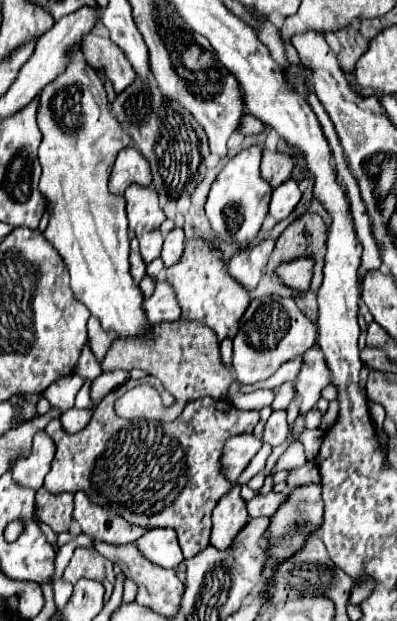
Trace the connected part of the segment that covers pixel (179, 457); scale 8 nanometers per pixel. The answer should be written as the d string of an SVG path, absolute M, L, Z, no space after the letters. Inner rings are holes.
M130 379L118 389L114 389L112 393L108 393L96 407L88 427L82 429L80 433L68 435L62 429L60 419L52 419L46 425L46 433L56 445L56 457L52 461L52 469L46 475L44 487L50 493L84 491L90 497L90 501L94 501L100 507L108 507L110 511L116 511L118 515L122 515L126 521L134 525L172 527L178 533L178 541L184 557L190 559L208 545L212 511L218 499L230 489L230 481L224 477L220 469L220 455L222 455L224 441L238 433L250 433L260 419L258 411L240 411L226 399L214 401L210 397L204 397L204 399L196 399L194 403L188 403L184 413L172 423L146 421L146 419L138 419L138 421L120 419L114 413L114 401L122 391L128 391L132 387L134 381Z

